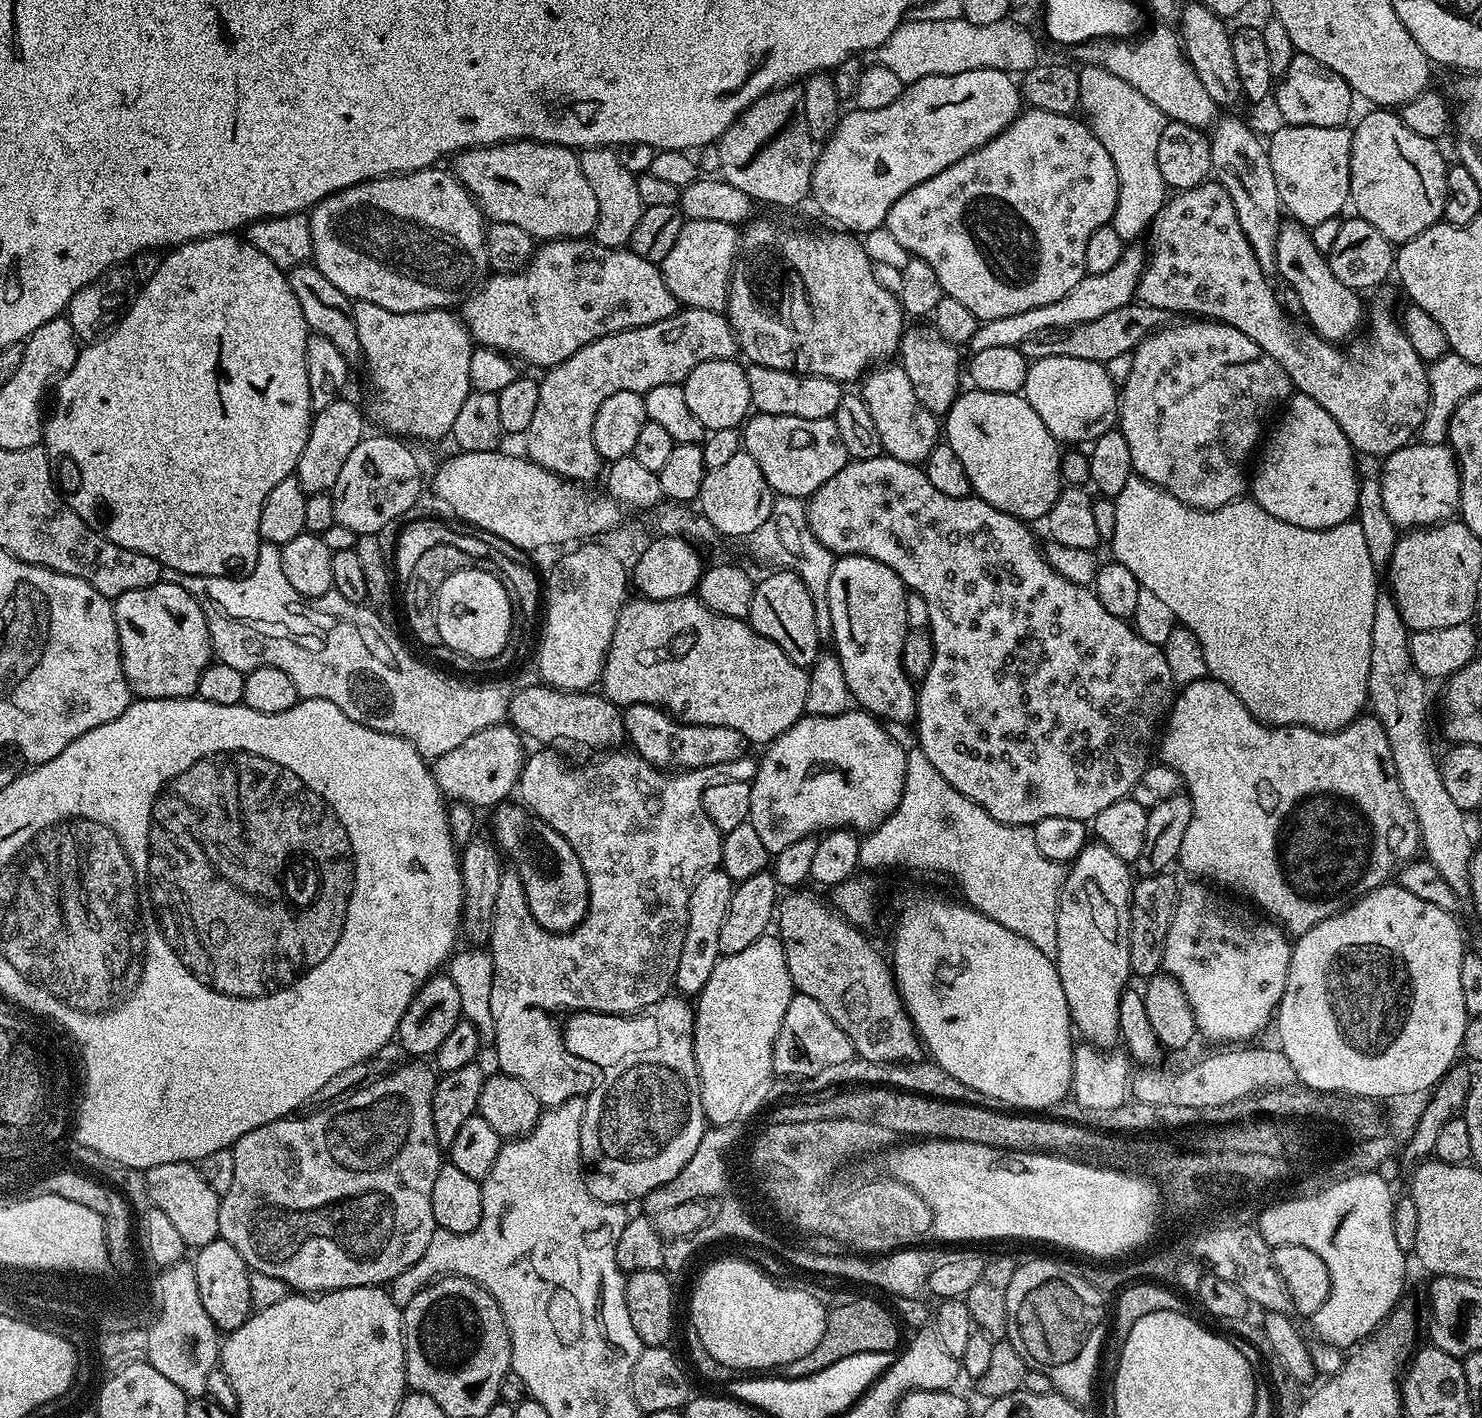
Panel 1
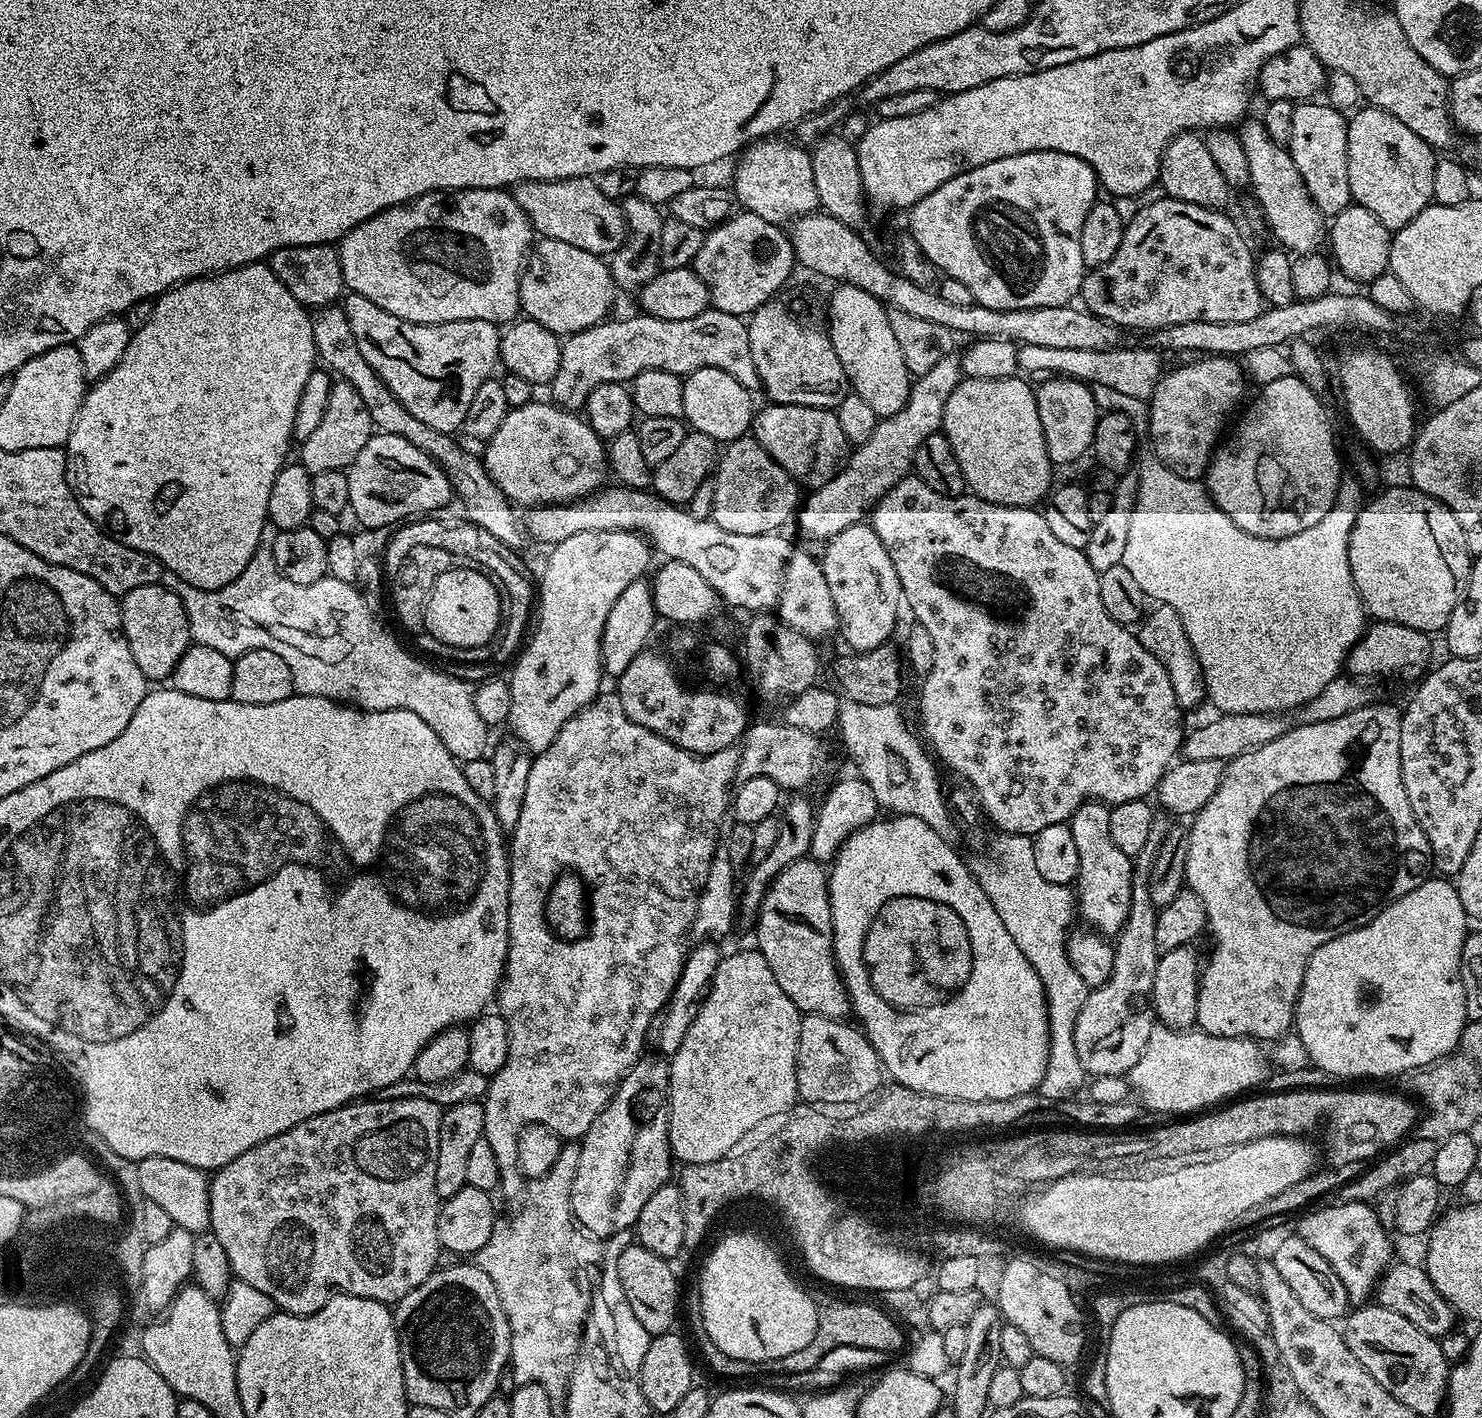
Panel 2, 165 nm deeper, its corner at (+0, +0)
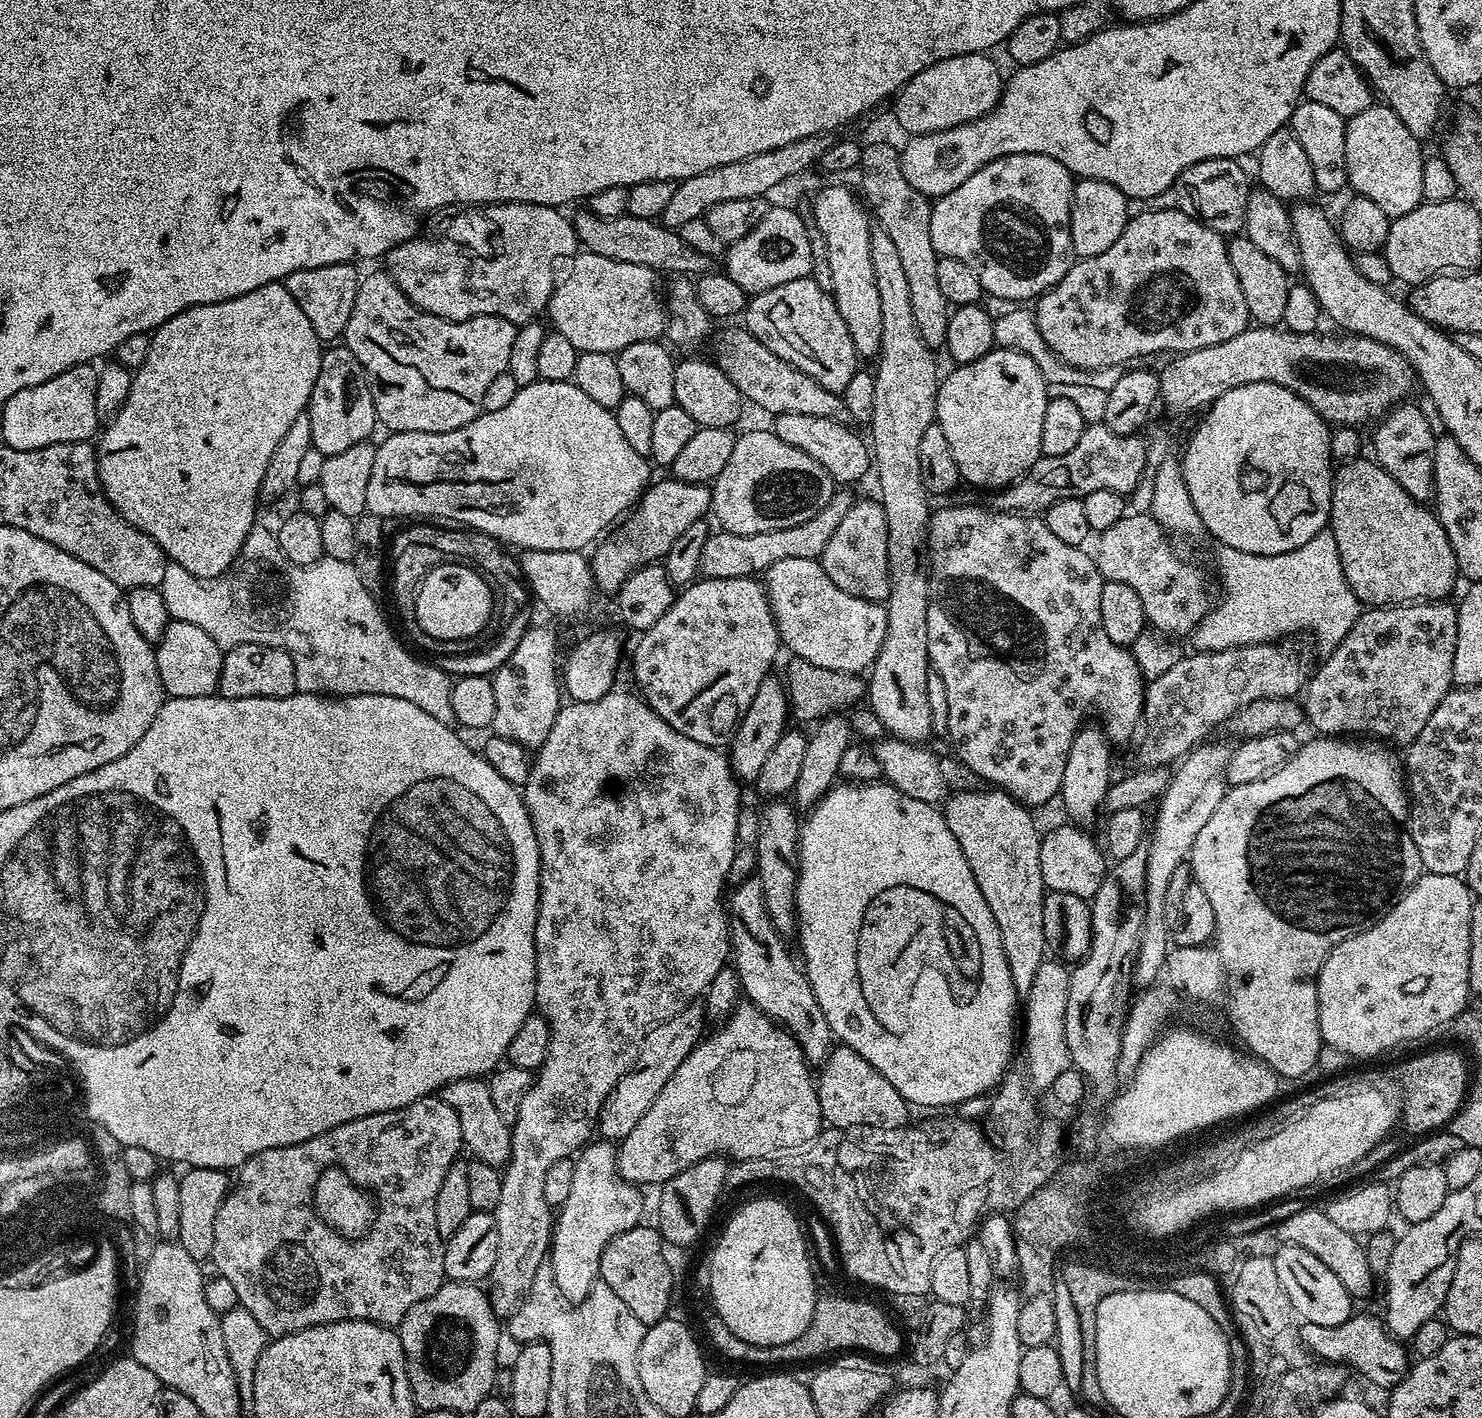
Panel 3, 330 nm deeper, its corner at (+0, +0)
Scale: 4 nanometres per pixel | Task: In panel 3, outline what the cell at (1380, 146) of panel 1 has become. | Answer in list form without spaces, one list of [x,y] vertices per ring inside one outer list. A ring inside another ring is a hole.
[[[1373,103],[1372,107],[1362,110],[1362,114],[1347,117],[1344,129],[1346,130],[1346,170],[1348,171],[1348,184],[1351,191],[1357,196],[1370,198],[1382,209],[1382,214],[1390,218],[1410,214],[1410,210],[1417,208],[1424,200],[1422,194],[1422,166],[1426,159],[1422,142],[1394,114],[1394,110],[1383,103]]]

